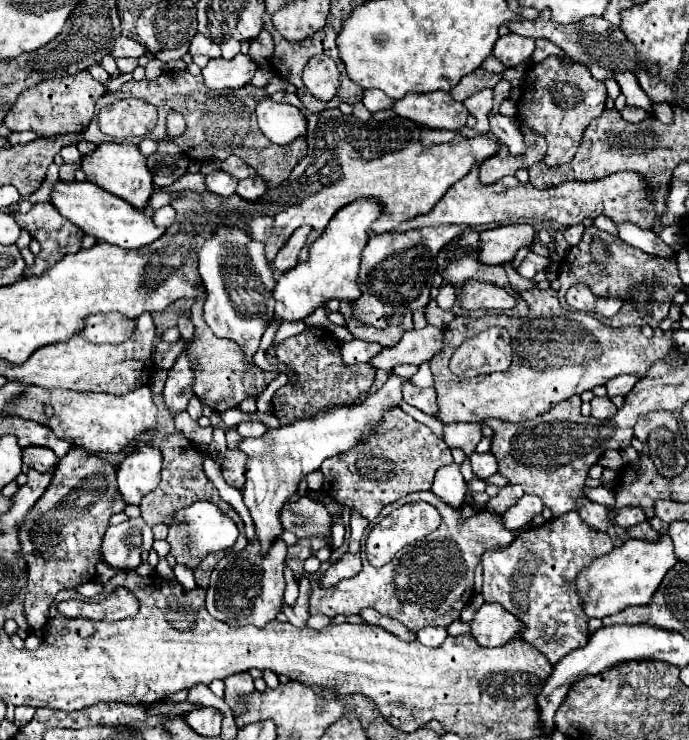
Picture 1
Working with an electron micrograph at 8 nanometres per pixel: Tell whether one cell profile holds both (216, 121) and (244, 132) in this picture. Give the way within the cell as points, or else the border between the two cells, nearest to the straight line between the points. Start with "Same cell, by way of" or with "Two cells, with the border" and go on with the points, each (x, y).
Same cell, by way of (230, 122)

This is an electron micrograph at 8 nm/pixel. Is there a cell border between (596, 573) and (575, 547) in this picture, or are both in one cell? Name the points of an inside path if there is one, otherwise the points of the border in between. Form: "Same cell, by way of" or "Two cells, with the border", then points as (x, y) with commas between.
Two cells, with the border (590, 619), (584, 613), (582, 600), (577, 592), (576, 579), (578, 579), (579, 572), (590, 566), (599, 556), (604, 556), (611, 552), (614, 547)

